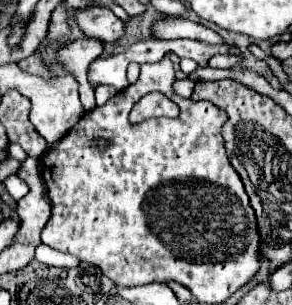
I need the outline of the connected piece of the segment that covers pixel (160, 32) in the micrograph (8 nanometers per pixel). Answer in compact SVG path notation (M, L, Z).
M183 17L155 19L151 27L151 35L155 39L177 39L179 37L179 39L195 39L203 43L217 43L217 45L223 43L223 39L213 29L187 21Z

